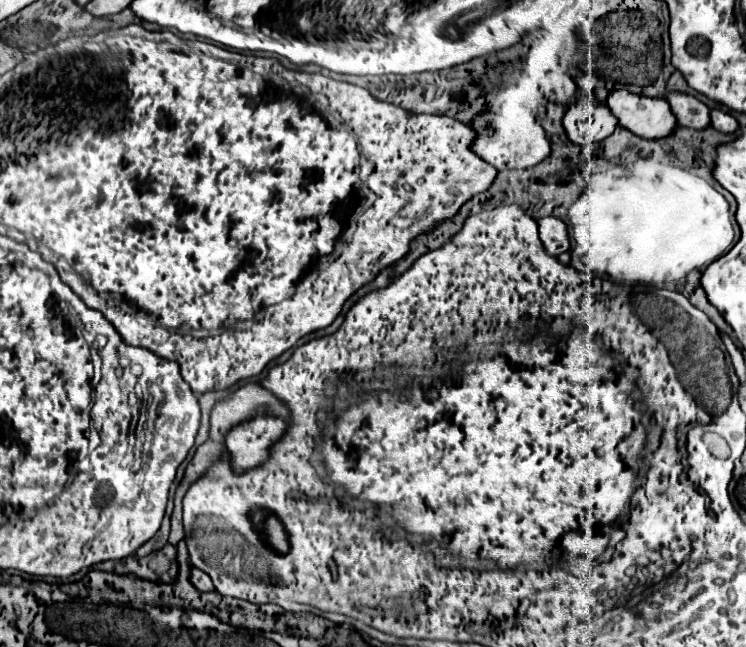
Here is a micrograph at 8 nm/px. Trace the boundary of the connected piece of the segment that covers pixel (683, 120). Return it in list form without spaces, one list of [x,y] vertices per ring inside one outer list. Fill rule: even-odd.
[[[672,92],[666,96],[676,120],[686,128],[708,128],[710,126],[710,110],[694,96]]]

